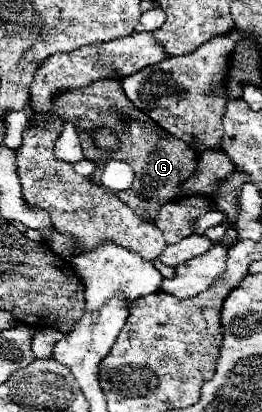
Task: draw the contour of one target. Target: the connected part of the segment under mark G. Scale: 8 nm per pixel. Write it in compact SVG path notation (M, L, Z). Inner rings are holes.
M113 79L95 81L93 85L77 91L67 91L53 101L53 113L59 115L63 121L75 123L79 129L79 139L85 158L93 157L99 163L105 163L109 159L119 159L131 165L135 173L135 181L127 191L119 191L119 199L131 207L143 221L155 221L159 209L173 201L179 195L179 187L187 177L195 173L197 167L197 155L187 143L181 139L175 139L167 131L163 131L155 121L151 121L145 113L141 113L133 103L125 97L121 83ZM85 107L85 113L81 113ZM99 127L109 127L119 135L119 151L99 151L92 141L93 131Z

